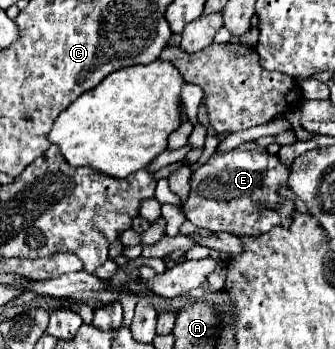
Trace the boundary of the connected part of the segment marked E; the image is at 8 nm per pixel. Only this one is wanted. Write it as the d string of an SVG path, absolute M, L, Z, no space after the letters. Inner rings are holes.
M244 143L224 155L212 155L208 163L192 173L192 189L184 203L184 213L196 227L206 227L214 233L226 231L236 237L258 237L272 227L288 227L296 205L292 199L284 199L278 191L288 185L290 169L292 167L282 163L278 155L270 155L254 143Z

